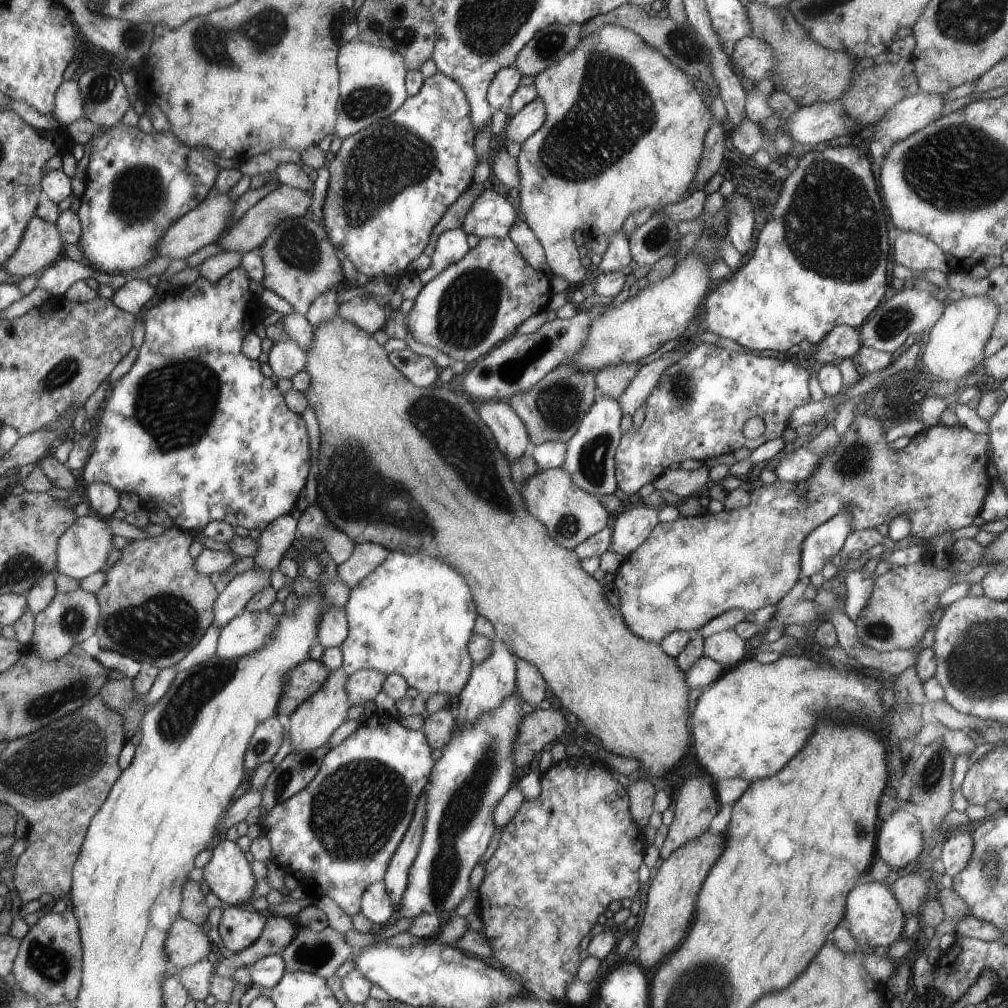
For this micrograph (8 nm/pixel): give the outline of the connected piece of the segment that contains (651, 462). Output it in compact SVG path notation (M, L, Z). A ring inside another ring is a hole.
M700 344L688 354L671 364L660 376L656 387L647 396L645 417L638 428L632 427L621 441L615 454L615 477L624 494L636 494L644 484L653 483L668 470L672 462L699 460L722 456L738 449L753 451L761 444L778 439L789 428L788 419L796 407L812 401L808 380L810 374L802 367L787 359L755 356L743 352L733 352L718 348L714 344ZM752 417L760 417L765 422L764 434L747 439L743 426Z

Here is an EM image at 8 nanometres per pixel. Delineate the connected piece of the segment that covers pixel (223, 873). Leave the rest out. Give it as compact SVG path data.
M228 839L213 849L212 857L204 867L203 881L228 907L248 904L256 880L246 854Z

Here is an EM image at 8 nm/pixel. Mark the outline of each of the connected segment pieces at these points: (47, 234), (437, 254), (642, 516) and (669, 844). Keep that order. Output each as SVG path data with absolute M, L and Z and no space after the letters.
M41 217L30 219L20 246L2 266L7 274L25 278L56 262L64 248L64 238L58 229Z
M461 228L444 232L435 242L430 266L416 277L425 285L445 268L462 260L470 250L467 240L467 234Z
M640 506L620 514L611 523L612 542L609 549L626 559L660 522L658 511L653 506Z
M708 774L704 778L690 778L684 782L684 786L680 788L678 796L676 796L676 804L674 804L675 818L669 826L668 836L663 847L660 850L661 860L669 857L677 848L682 845L695 841L700 835L709 830L710 822L714 816L718 814L721 808L719 800L715 794L715 781Z

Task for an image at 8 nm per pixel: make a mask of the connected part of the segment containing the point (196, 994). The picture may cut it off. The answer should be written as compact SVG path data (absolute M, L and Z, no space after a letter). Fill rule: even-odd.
M201 960L189 967L170 966L170 975L178 975L196 1002L204 1002L210 994L209 988L214 972L215 960Z

